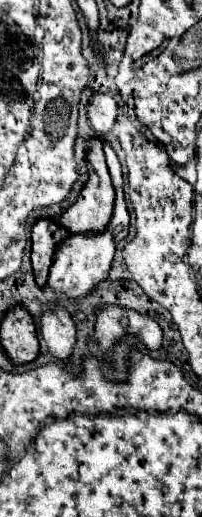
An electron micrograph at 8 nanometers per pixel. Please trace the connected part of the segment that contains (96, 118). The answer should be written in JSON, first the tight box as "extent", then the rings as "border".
{"extent":[87,93,117,135],"border":[[[97,93],[87,105],[87,117],[97,135],[105,135],[111,131],[117,119],[117,103],[111,95]]]}

